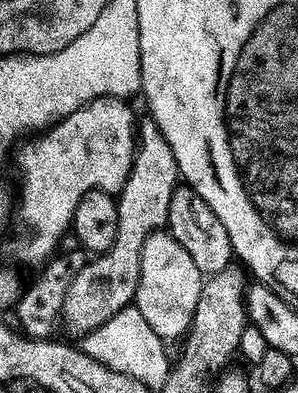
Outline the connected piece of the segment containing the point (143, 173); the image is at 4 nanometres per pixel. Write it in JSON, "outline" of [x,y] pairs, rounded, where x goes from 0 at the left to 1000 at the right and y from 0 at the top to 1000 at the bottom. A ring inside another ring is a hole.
{"outline":[[[507,295],[466,303],[456,323],[456,394],[443,402],[443,425],[430,440],[430,455],[416,476],[396,486],[396,590],[383,621],[342,646],[319,649],[305,662],[285,664],[265,690],[245,695],[228,710],[228,730],[215,738],[215,761],[198,761],[198,807],[215,814],[215,830],[242,850],[279,855],[299,850],[315,835],[356,824],[383,794],[446,776],[456,753],[456,723],[470,700],[470,644],[477,621],[497,608],[500,595],[527,593],[564,573],[564,539],[570,499],[597,471],[597,435],[584,387],[570,366],[544,346],[544,336],[523,321],[523,308]]]}

